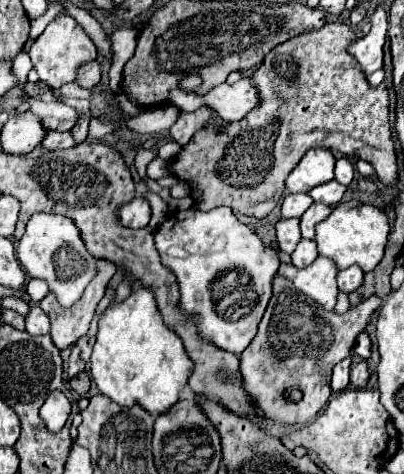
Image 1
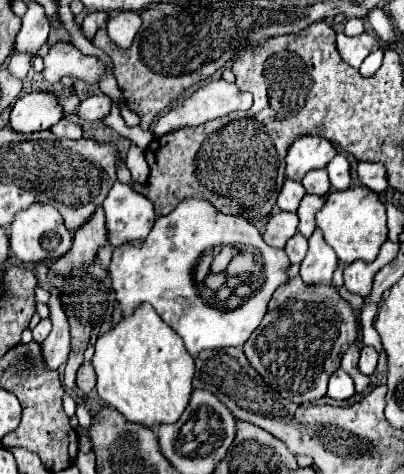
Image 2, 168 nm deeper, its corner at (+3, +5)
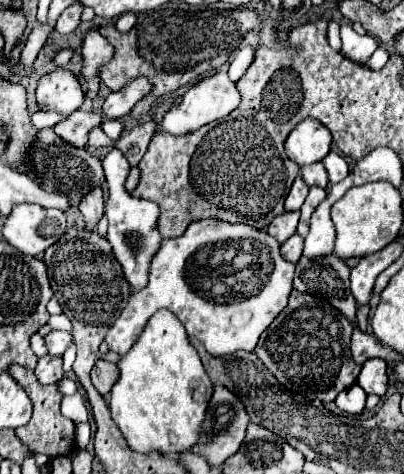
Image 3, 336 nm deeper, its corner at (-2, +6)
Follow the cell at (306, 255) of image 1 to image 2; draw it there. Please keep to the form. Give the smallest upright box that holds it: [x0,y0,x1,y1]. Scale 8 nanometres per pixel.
[286,233,308,263]

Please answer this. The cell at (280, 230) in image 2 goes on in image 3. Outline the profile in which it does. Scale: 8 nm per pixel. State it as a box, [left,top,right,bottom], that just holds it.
[267,212,299,244]

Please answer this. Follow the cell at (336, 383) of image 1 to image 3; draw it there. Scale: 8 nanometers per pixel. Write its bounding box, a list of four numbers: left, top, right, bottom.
[335,384,367,414]

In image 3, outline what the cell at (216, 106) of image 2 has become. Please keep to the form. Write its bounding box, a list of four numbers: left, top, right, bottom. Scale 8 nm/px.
[161,72,241,136]

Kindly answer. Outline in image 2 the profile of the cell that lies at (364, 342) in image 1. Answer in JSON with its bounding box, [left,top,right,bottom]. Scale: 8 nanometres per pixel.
[360,345,378,375]

